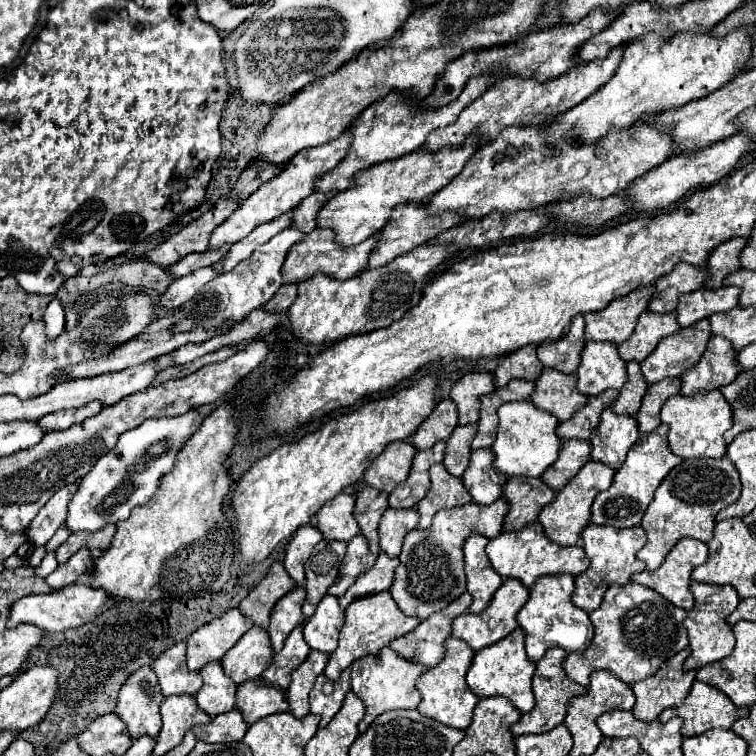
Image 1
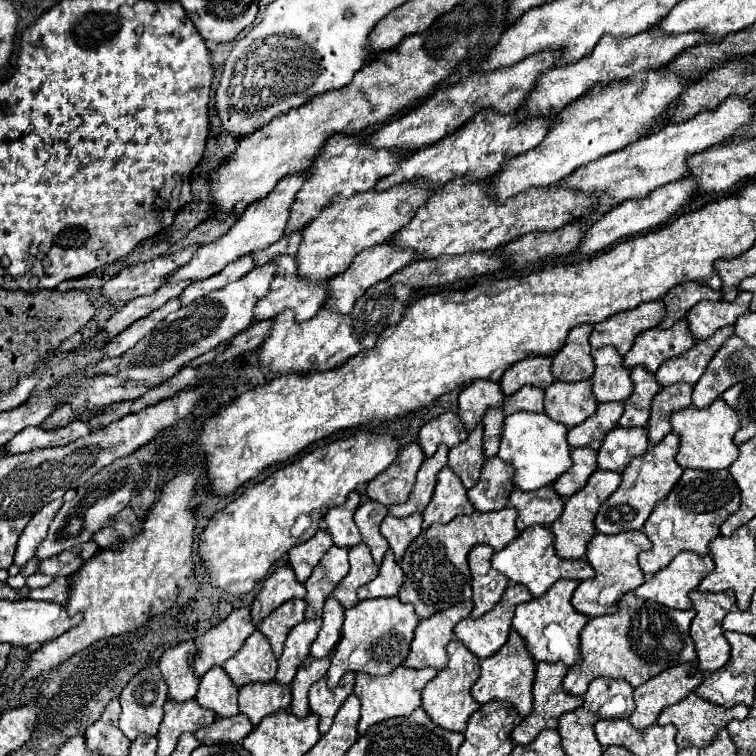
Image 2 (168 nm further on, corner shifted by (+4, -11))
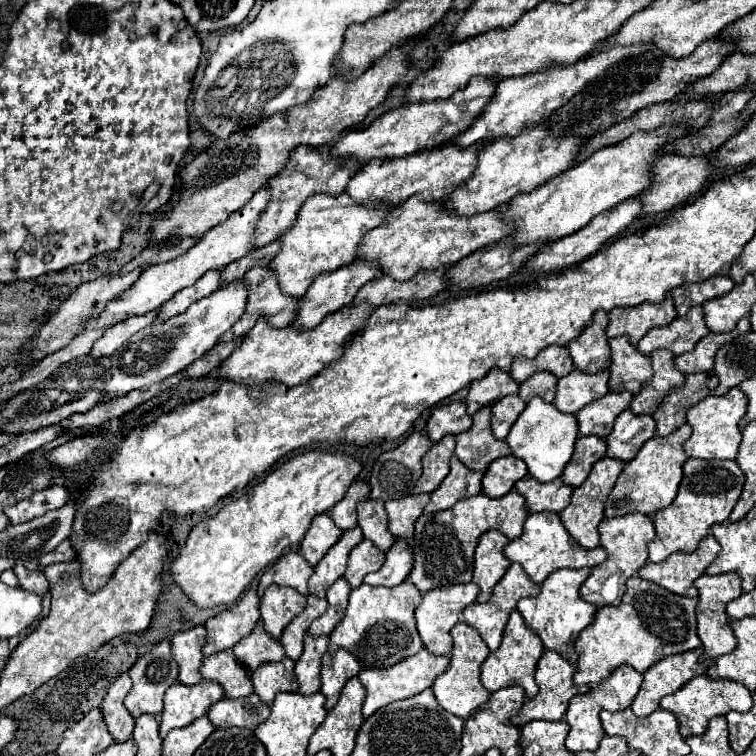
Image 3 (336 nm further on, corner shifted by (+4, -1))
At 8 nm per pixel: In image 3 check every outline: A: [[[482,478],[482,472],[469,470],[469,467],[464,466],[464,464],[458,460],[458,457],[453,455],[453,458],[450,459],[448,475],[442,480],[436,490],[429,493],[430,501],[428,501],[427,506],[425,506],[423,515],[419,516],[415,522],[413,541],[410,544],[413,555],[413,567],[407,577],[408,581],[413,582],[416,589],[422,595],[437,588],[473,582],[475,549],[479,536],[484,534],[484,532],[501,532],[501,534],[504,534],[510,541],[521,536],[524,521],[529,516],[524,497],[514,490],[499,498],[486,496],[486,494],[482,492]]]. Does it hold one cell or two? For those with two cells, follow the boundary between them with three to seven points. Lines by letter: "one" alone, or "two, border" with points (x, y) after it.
A: two, border (481, 491), (469, 497), (459, 499), (446, 509), (423, 514)

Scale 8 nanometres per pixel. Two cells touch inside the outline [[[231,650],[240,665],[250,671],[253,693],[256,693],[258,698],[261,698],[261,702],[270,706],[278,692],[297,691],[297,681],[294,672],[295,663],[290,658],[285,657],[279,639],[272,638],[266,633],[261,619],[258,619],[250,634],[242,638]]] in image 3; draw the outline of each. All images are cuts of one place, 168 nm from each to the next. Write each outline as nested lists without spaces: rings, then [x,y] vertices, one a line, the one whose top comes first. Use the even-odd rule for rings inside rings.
[[[258,619],[250,634],[242,638],[231,650],[240,665],[250,672],[263,664],[278,662],[285,658],[279,639],[272,638],[266,633],[261,619]]]
[[[285,657],[278,662],[263,664],[251,671],[253,693],[261,698],[261,702],[270,706],[278,692],[297,691],[294,668],[294,661]]]

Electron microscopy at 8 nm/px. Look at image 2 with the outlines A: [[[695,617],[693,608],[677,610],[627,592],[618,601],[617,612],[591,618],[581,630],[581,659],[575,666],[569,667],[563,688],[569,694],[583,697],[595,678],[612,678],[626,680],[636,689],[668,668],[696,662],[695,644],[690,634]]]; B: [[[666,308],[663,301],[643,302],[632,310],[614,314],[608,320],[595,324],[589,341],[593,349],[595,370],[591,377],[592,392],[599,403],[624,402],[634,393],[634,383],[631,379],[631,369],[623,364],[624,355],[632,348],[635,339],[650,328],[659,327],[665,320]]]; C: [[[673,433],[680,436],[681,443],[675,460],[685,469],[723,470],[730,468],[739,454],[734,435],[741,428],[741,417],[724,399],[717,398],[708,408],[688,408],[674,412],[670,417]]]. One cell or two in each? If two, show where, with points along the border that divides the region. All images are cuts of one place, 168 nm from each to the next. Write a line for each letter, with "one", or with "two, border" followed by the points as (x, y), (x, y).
A: one
B: two, border (593, 349), (612, 345), (623, 356)
C: one

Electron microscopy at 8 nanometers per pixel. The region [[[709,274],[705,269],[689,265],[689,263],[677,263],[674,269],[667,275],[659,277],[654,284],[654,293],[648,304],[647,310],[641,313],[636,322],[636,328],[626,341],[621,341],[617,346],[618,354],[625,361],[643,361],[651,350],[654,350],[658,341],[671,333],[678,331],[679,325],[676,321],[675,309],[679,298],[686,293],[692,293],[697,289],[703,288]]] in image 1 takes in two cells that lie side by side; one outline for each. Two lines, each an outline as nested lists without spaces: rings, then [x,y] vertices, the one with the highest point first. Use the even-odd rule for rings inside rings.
[[[677,263],[670,273],[662,275],[654,282],[654,293],[647,310],[657,314],[675,312],[681,295],[703,288],[707,277],[709,274],[705,269],[689,263]]]
[[[646,310],[636,322],[636,328],[626,341],[617,346],[618,354],[625,361],[643,361],[658,341],[678,331],[676,313],[657,314]]]

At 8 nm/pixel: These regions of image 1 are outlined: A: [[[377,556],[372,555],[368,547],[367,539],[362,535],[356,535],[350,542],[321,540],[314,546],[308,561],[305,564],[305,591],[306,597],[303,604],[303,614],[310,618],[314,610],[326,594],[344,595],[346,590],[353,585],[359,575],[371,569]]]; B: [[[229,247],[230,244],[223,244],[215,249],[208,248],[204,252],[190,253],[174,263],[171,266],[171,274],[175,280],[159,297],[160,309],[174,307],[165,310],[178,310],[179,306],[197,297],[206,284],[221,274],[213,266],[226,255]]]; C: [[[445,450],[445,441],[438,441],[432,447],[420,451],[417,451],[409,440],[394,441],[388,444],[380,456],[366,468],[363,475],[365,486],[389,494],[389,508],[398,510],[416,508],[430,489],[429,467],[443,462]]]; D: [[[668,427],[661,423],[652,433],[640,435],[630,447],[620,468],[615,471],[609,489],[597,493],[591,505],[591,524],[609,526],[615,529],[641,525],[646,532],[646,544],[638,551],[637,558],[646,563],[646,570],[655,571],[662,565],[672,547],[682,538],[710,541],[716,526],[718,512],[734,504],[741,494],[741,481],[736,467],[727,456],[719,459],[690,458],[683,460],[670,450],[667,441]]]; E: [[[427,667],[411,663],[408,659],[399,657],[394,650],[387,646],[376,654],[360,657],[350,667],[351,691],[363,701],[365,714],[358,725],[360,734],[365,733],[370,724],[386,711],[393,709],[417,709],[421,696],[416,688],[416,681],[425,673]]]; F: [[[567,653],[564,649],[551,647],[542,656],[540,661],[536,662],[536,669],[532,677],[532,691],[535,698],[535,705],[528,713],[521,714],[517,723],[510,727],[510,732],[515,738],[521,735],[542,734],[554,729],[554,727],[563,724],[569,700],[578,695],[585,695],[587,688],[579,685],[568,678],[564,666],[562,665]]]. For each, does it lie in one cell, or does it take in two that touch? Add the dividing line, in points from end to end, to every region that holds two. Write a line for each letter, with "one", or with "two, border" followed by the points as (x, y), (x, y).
A: two, border (347, 543), (338, 574), (327, 589), (328, 593)
B: two, border (212, 266), (201, 266), (188, 274), (175, 278)
C: two, border (417, 451), (412, 457), (405, 479), (388, 493)
D: two, border (683, 460), (676, 464), (659, 482), (641, 517), (640, 524)
E: one
F: one

